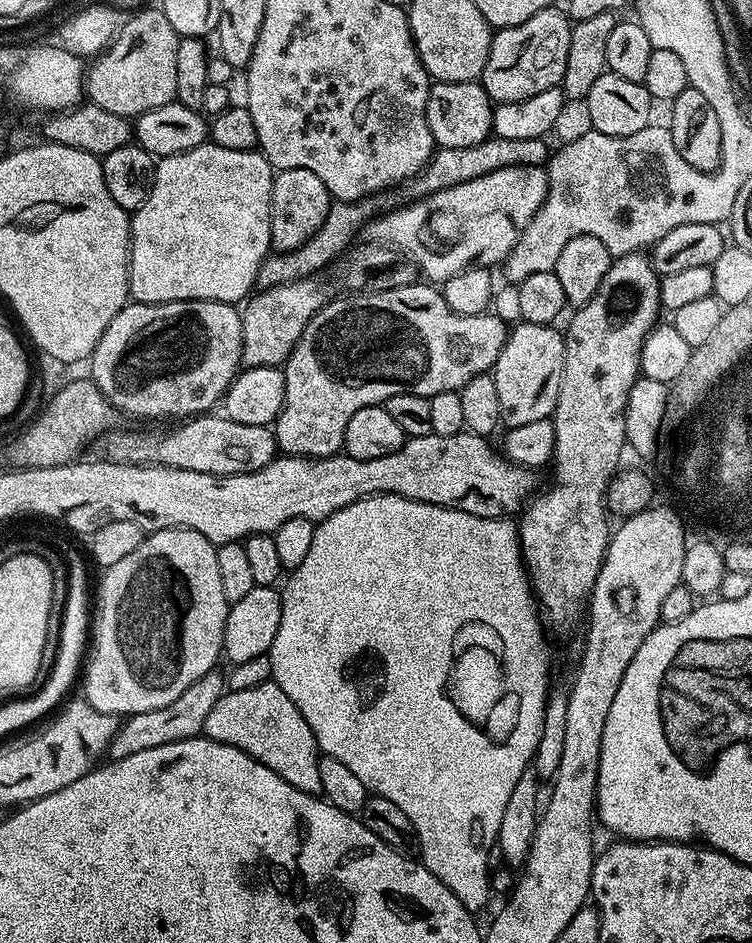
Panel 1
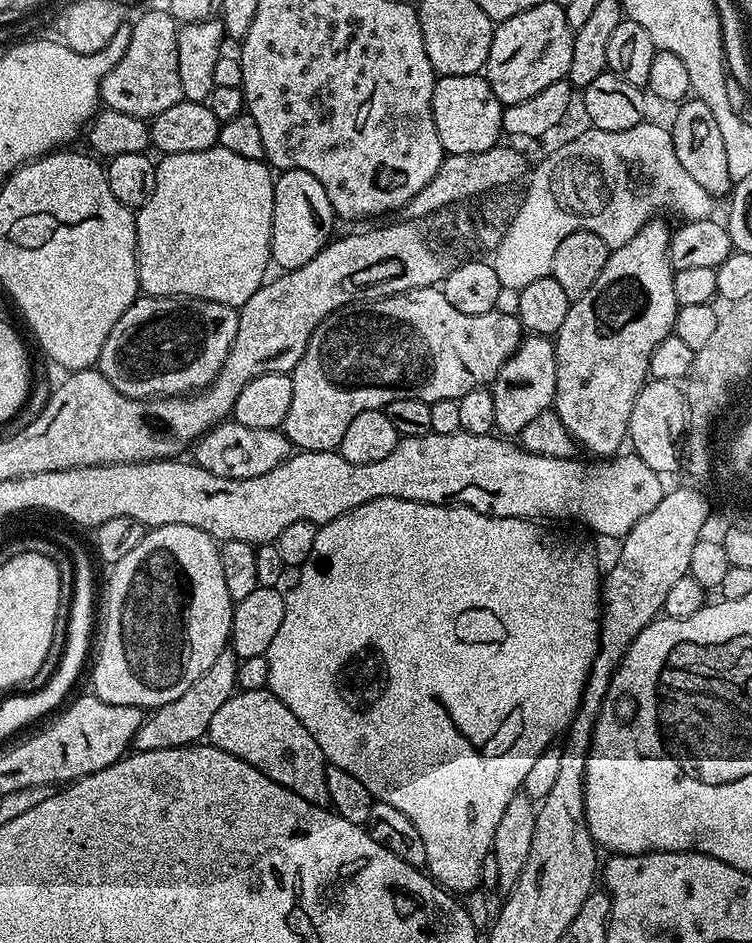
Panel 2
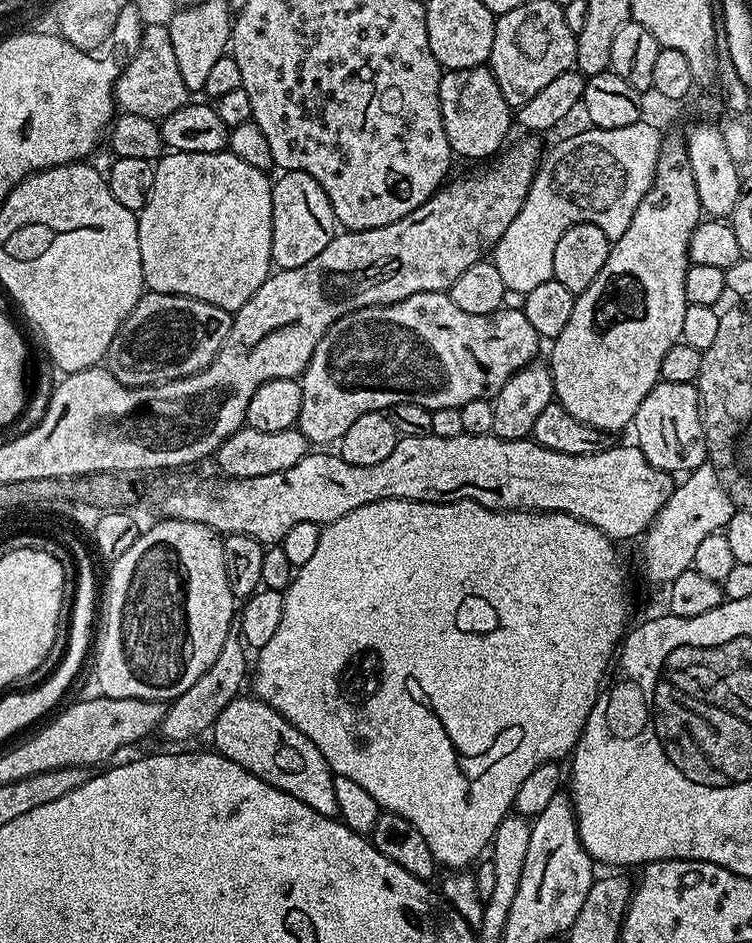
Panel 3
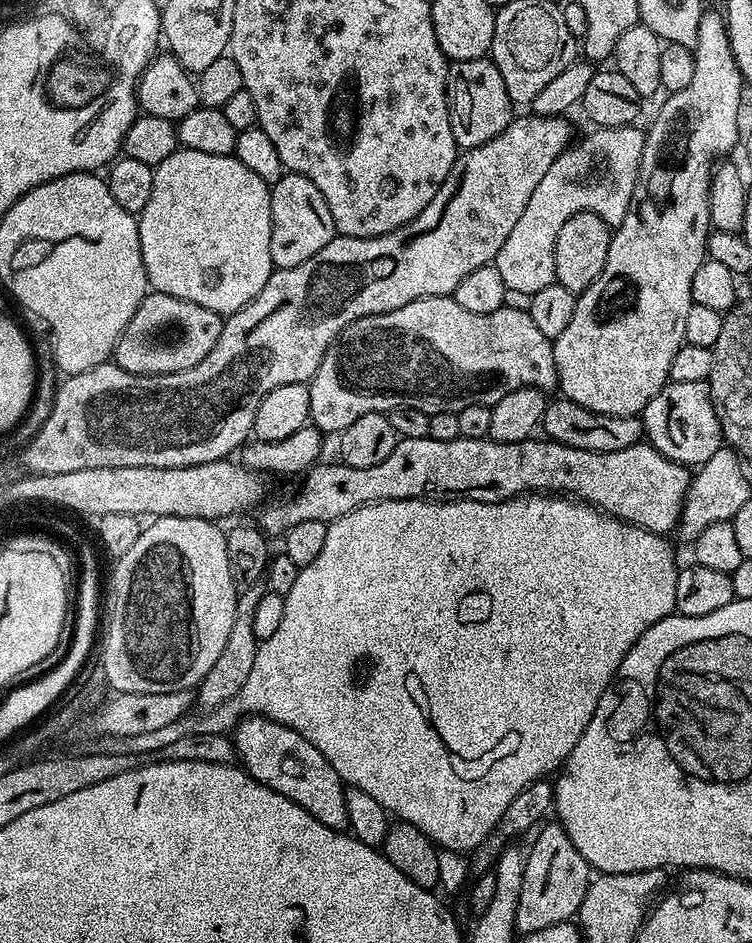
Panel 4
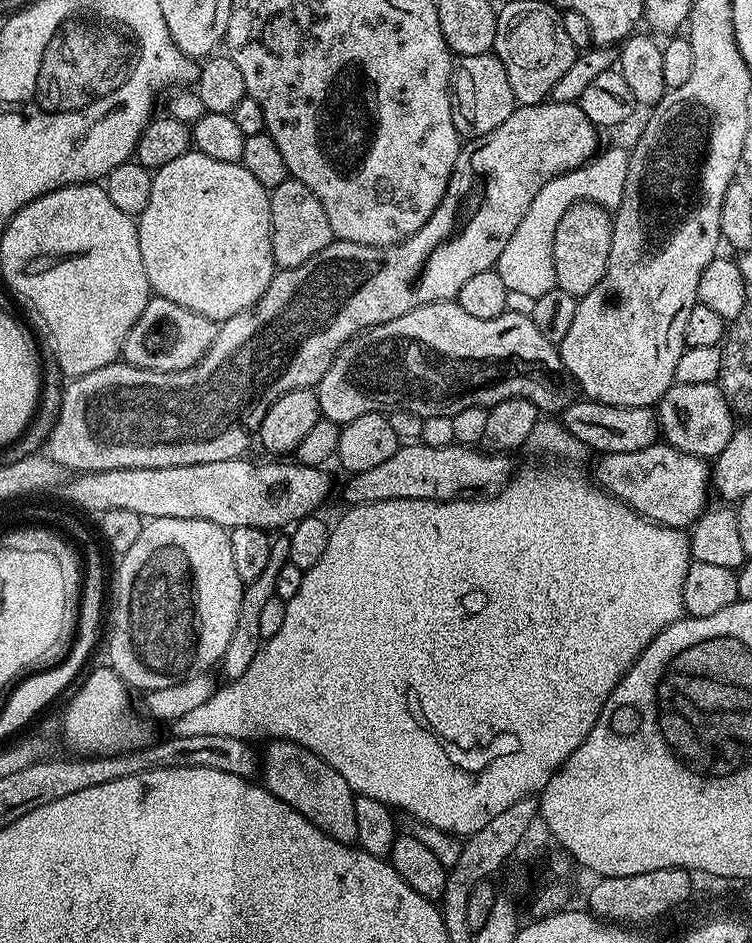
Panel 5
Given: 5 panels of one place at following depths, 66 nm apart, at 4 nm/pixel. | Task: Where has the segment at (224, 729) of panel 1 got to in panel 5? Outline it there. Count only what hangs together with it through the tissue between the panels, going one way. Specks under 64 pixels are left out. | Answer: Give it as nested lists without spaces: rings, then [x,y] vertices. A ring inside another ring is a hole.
[[[269,739],[268,744],[262,748],[262,776],[264,772],[263,787],[267,788],[274,798],[286,802],[302,818],[309,820],[318,830],[322,830],[330,838],[349,846],[356,844],[358,825],[354,815],[354,802],[356,796],[352,787],[318,754],[306,750],[301,744],[292,740]]]

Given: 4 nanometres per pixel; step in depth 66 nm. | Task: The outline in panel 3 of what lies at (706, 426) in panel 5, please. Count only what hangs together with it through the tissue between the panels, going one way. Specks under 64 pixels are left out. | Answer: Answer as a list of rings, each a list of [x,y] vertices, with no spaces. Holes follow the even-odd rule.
[[[666,382],[653,386],[642,398],[634,421],[635,447],[646,454],[646,462],[669,474],[687,474],[700,468],[709,459],[708,443],[704,437],[704,423],[700,413],[700,392],[695,383]]]

